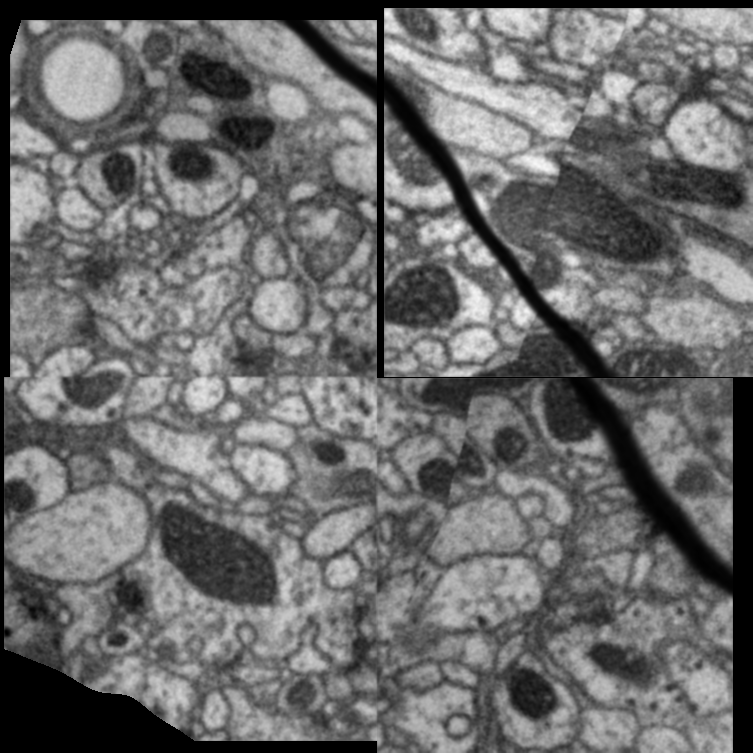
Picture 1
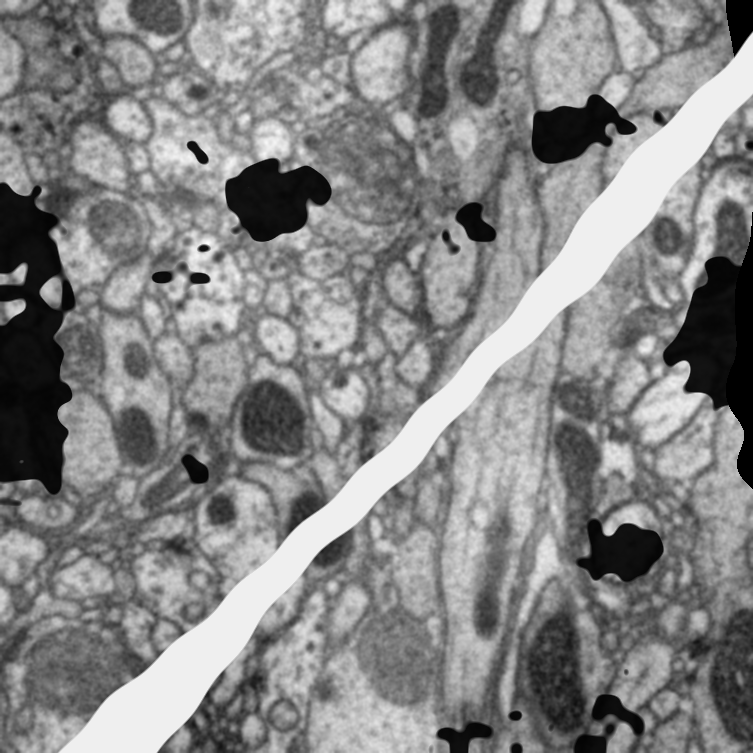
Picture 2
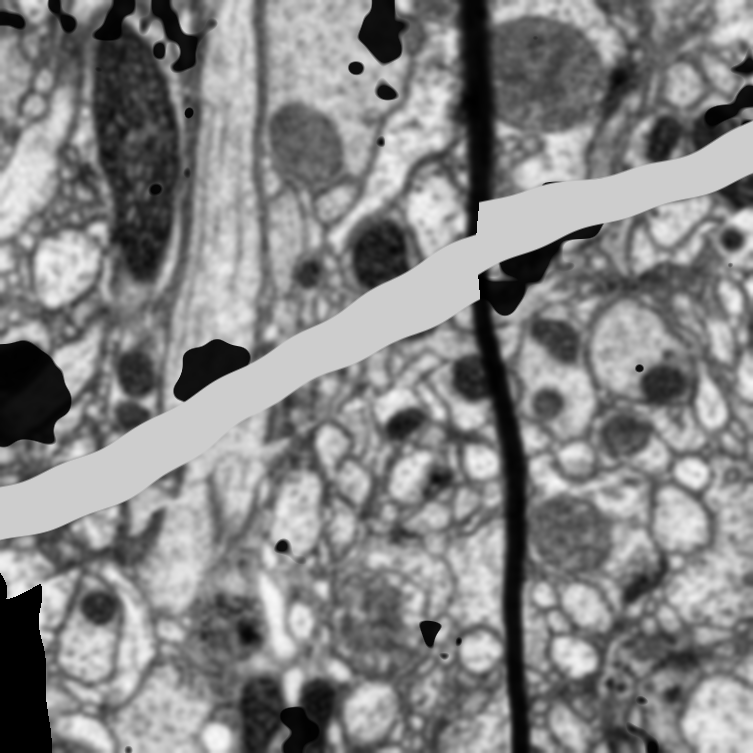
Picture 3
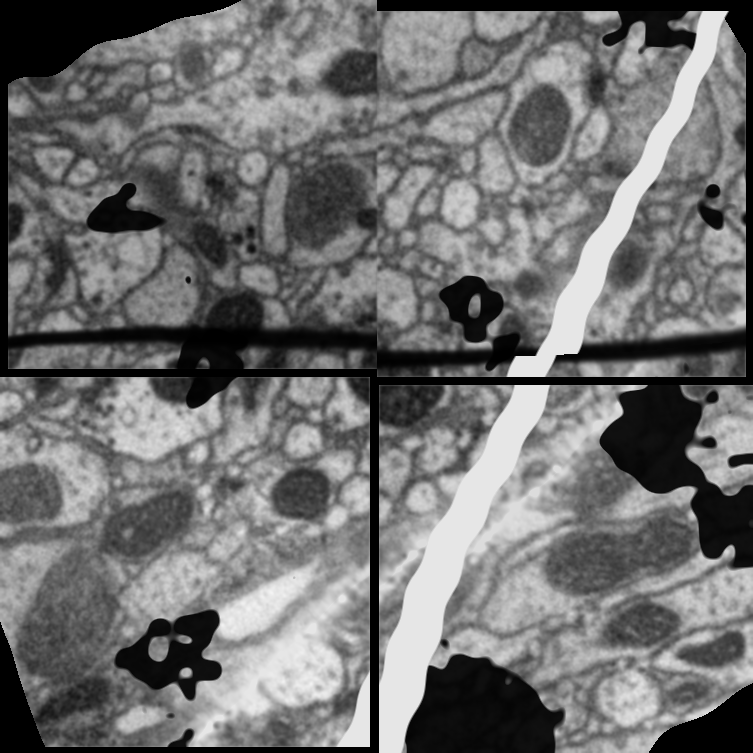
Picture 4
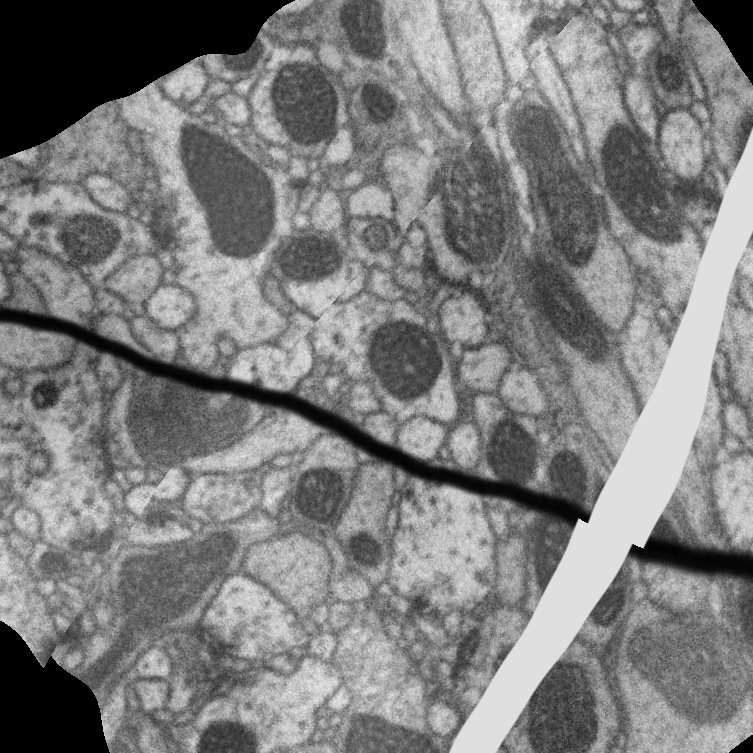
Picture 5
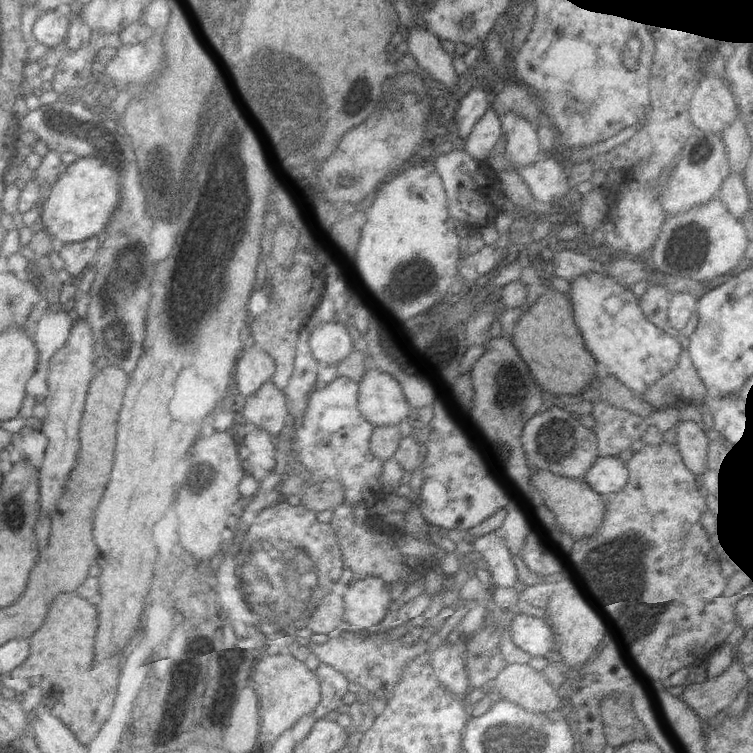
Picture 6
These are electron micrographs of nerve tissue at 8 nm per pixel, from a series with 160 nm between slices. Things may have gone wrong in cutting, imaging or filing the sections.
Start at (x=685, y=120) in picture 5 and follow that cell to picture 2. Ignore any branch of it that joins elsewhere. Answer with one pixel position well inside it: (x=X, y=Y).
(x=667, y=404)

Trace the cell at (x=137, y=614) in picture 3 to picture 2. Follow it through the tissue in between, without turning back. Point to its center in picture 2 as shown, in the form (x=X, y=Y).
(x=615, y=88)

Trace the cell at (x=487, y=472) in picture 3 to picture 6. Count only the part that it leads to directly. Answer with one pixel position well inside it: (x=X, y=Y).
(x=381, y=399)

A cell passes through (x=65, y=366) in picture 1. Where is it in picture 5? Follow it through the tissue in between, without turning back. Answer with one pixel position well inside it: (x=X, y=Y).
(x=105, y=192)

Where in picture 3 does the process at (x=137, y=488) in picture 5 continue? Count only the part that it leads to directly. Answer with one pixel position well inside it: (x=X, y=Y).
(x=690, y=471)

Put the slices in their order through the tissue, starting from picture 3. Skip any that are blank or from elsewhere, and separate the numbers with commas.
3, 2, 6, 1, 4, 5

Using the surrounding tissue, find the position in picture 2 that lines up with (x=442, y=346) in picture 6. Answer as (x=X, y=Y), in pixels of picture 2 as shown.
(x=196, y=443)

